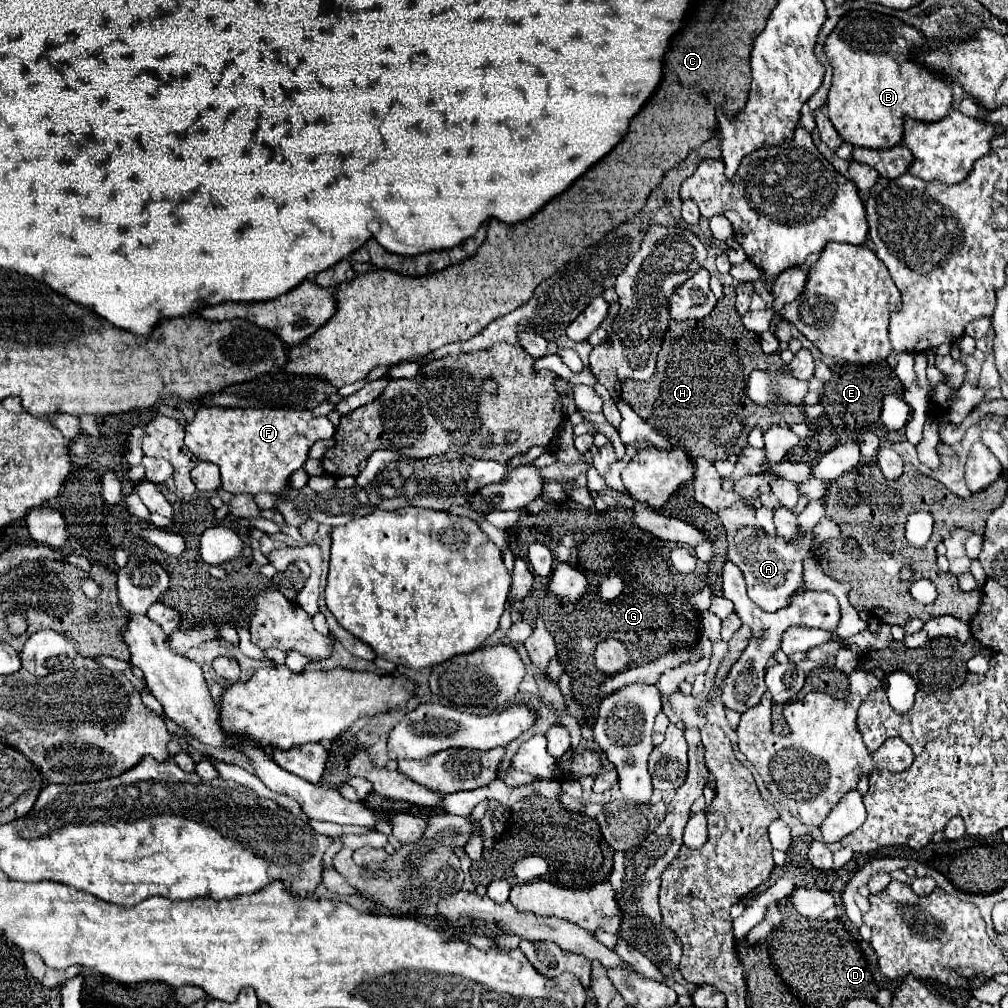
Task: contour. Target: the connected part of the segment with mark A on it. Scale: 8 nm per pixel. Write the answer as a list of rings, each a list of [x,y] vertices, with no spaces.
[[[821,518],[821,522],[803,536],[801,542],[785,542],[781,538],[771,538],[761,528],[739,526],[735,540],[729,544],[727,558],[739,566],[747,580],[749,598],[763,610],[775,612],[789,604],[789,598],[803,586],[803,560],[811,558],[819,542],[839,536],[839,524],[831,518]]]

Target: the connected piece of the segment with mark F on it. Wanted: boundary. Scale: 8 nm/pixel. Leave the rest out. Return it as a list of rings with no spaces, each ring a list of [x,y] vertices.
[[[199,406],[195,418],[185,426],[185,446],[199,458],[213,462],[221,468],[221,488],[231,494],[257,494],[269,492],[277,494],[287,488],[289,476],[299,470],[313,442],[321,438],[331,438],[335,434],[335,426],[327,416],[311,416],[309,410],[291,410],[291,408],[207,408]]]

